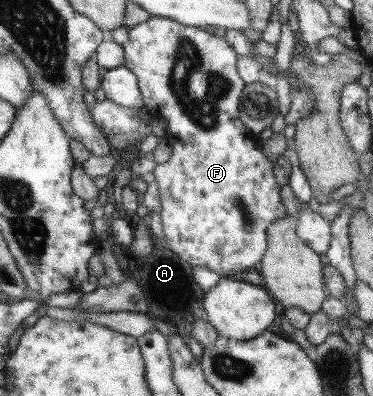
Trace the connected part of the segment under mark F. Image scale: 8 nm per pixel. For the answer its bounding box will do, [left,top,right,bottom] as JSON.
[123,16,287,277]

